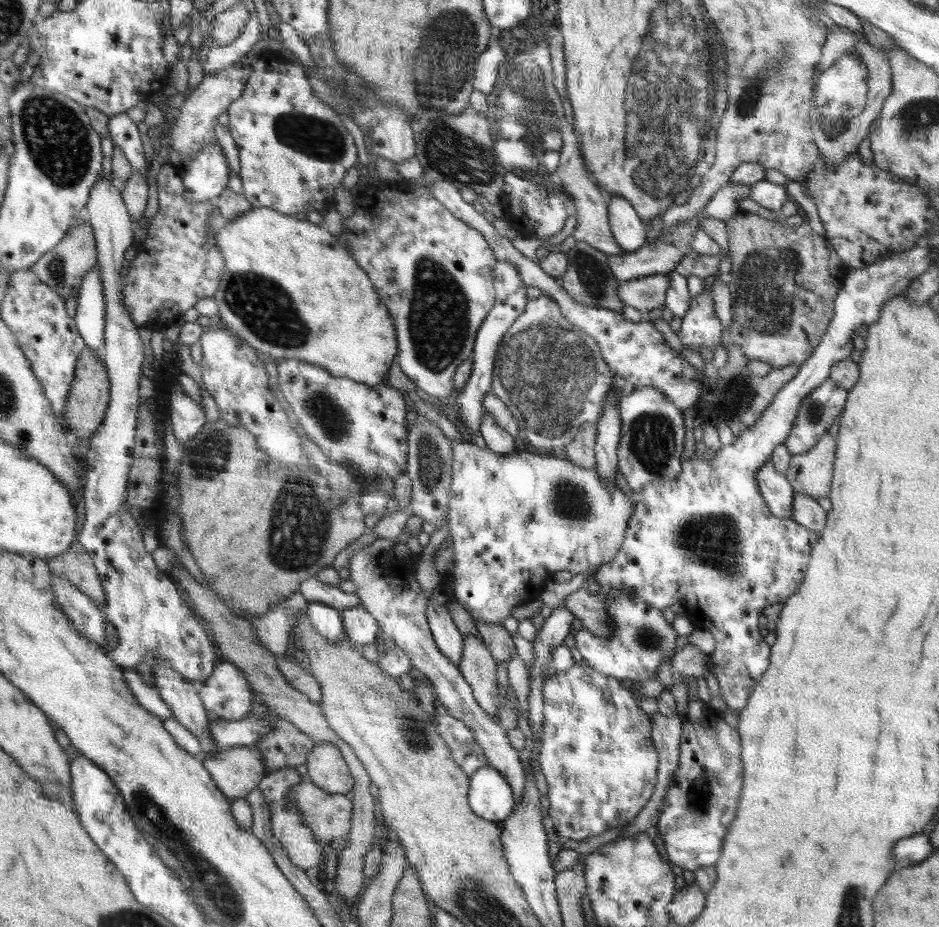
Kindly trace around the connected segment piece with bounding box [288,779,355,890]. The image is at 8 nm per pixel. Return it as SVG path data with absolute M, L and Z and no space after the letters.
M309 779L300 783L299 787L292 788L292 792L288 794L288 801L296 803L296 805L300 804L300 808L304 808L304 820L308 820L308 824L312 824L312 833L316 832L316 836L320 836L319 844L324 847L324 860L322 861L325 863L324 872L326 872L323 888L332 890L340 854L346 850L351 840L355 804L350 795L326 793Z

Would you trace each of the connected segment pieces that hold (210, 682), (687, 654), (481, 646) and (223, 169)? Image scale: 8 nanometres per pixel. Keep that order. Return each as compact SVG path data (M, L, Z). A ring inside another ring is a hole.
M218 662L215 665L214 674L202 682L203 687L199 690L204 708L208 712L215 712L215 717L224 720L240 720L250 716L254 694L256 691L251 687L246 675L235 664L230 662Z
M687 643L682 648L678 648L671 664L674 683L685 682L688 685L690 679L697 679L699 676L704 677L709 673L707 669L709 655L702 653L692 643Z
M463 636L463 653L458 664L459 668L474 690L479 705L498 720L496 663L480 636Z
M215 142L192 158L182 176L190 201L206 202L220 195L228 184L228 165L222 147Z

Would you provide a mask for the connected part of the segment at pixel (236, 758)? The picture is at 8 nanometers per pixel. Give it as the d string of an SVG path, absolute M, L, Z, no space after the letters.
M235 746L213 755L202 754L202 760L206 768L210 770L212 778L215 778L215 784L225 796L232 798L232 803L236 798L244 799L250 795L252 791L259 788L260 782L268 775L267 758L258 748Z

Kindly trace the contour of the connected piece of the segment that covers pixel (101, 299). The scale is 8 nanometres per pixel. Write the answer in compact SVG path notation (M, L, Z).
M96 262L94 268L84 276L83 290L78 296L76 325L79 326L80 336L84 337L85 349L96 351L102 358L107 300L100 282L100 269L101 266Z

